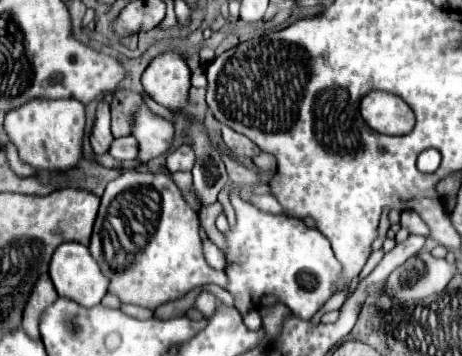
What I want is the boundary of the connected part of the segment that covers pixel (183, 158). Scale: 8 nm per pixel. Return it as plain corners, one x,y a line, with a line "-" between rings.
180,145
172,153
168,153
168,157
166,157
166,167
170,173
190,171
192,163
194,163
194,151
188,145

